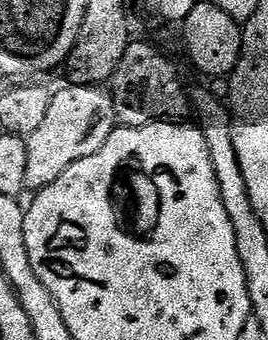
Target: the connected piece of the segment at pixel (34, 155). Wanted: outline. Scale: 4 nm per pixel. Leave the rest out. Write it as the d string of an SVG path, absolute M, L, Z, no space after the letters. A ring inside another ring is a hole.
M64 85L64 88L53 94L50 109L42 120L39 129L27 136L30 166L26 169L26 188L35 193L46 189L46 185L54 185L74 161L82 161L82 157L91 157L98 153L102 145L110 137L110 133L118 126L111 90L99 87L78 87Z

